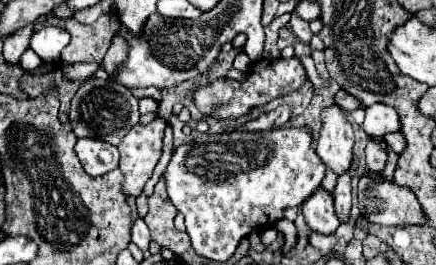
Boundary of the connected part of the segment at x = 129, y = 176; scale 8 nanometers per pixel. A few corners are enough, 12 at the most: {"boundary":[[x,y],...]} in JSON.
{"boundary":[[166,121],[132,127],[122,143],[122,191],[138,197],[160,155]]}

